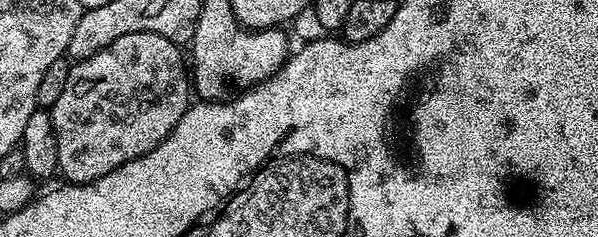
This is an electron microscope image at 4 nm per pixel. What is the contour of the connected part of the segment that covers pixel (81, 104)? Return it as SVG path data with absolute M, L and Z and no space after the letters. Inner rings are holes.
M138 32L137 34L125 34L125 38L117 38L117 42L113 42L109 47L101 49L99 52L95 52L89 57L88 60L81 60L70 65L70 72L68 74L68 82L65 83L65 90L62 91L60 98L58 98L55 105L51 106L49 111L51 114L51 121L53 122L53 134L57 138L57 158L59 159L59 172L61 173L62 179L64 181L70 182L72 184L88 184L89 182L93 182L97 178L101 178L105 174L109 174L113 170L117 170L117 166L121 166L125 162L129 162L130 160L136 160L137 158L141 158L146 154L149 150L153 150L156 148L163 139L167 137L168 134L173 130L173 126L177 126L177 122L181 120L181 118L187 113L187 109L189 107L189 99L187 100L187 88L189 92L189 72L183 69L183 60L185 64L185 56L181 53L180 45L175 44L169 38L161 38L161 34L153 34L152 32Z

